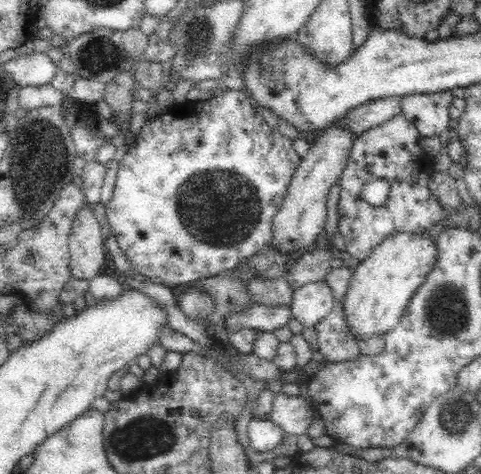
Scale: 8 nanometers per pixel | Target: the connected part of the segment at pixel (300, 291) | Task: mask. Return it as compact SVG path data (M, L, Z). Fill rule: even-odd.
M319 280L294 289L289 307L293 318L302 323L303 327L312 327L318 320L326 318L334 301L332 287L325 280Z

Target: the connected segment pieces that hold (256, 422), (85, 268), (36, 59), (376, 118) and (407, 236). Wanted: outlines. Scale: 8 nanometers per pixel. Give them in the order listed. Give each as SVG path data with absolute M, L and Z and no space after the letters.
M252 417L248 422L246 434L248 434L248 444L250 444L251 450L260 452L260 454L274 451L284 438L283 430L269 418Z
M89 203L74 214L69 233L70 273L76 279L92 279L98 276L104 263L106 247L100 236L100 225Z
M32 51L16 56L8 62L1 62L3 73L11 80L17 90L40 88L48 84L58 65L46 53Z
M399 97L380 98L347 110L343 115L338 115L331 124L332 127L342 129L346 133L359 135L364 130L380 126L382 122L390 120L400 108Z
M398 231L386 236L363 258L344 296L344 313L357 338L392 330L414 293L438 264L438 243L428 231Z

